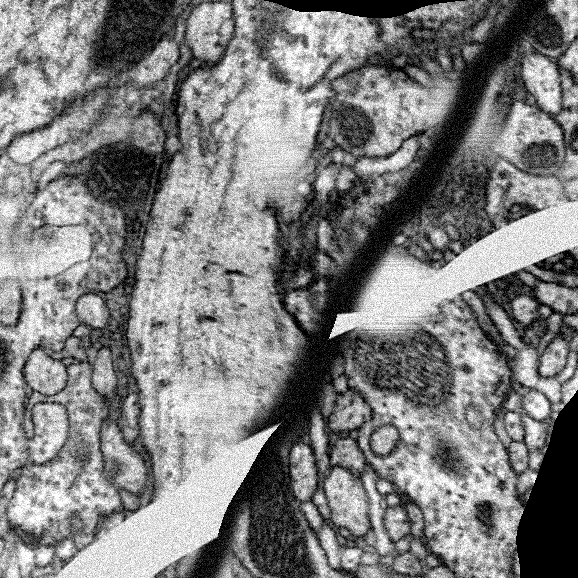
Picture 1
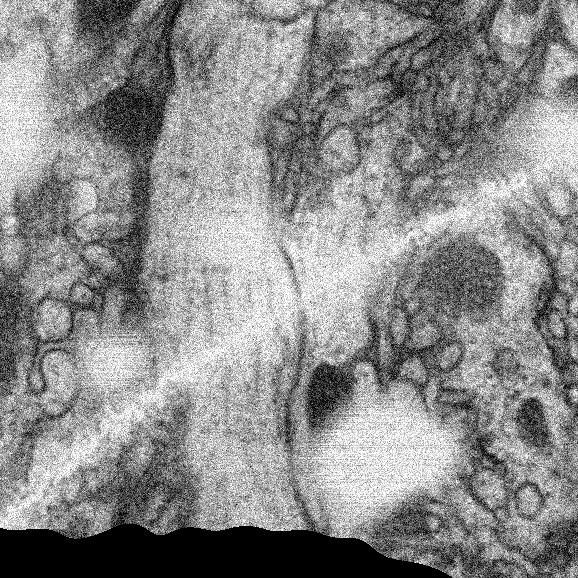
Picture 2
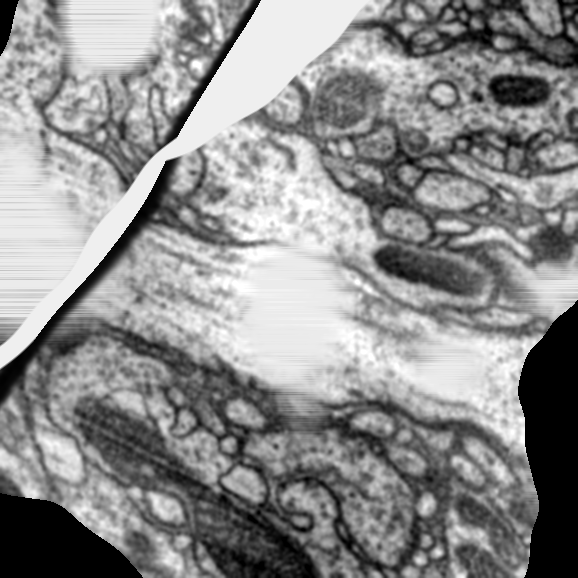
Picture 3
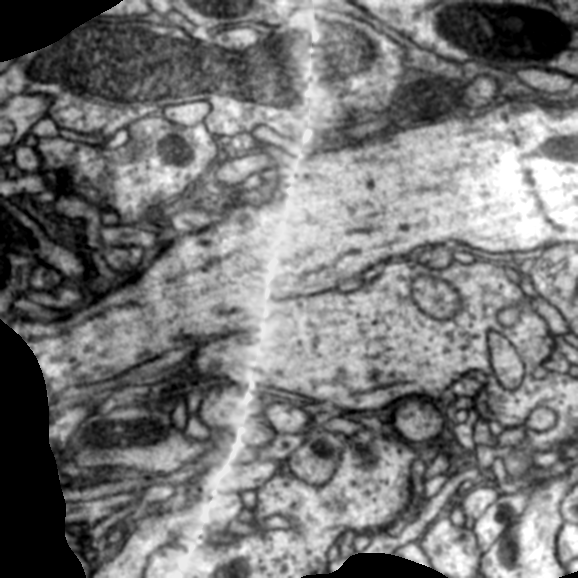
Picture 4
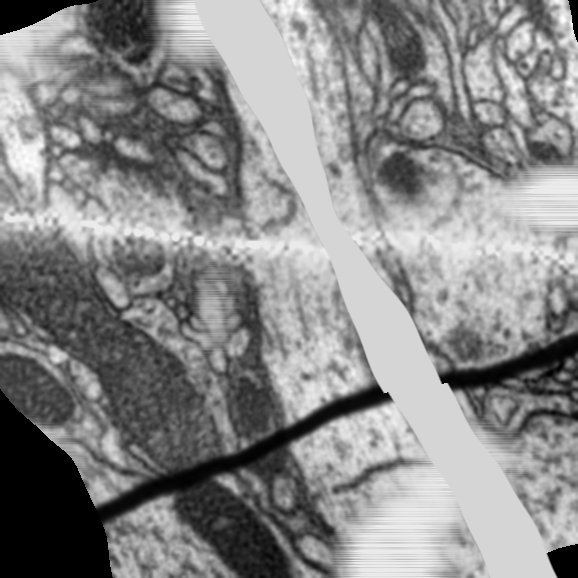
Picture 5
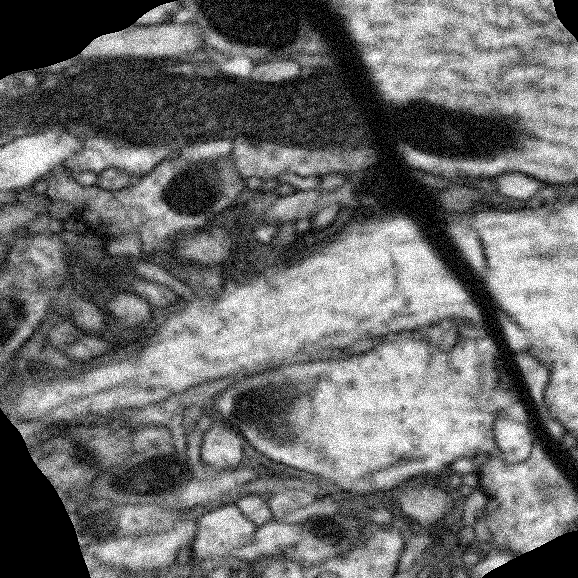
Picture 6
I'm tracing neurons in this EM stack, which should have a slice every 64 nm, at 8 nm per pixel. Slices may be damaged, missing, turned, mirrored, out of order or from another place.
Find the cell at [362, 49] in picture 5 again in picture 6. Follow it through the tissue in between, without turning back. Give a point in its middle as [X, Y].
[143, 440]

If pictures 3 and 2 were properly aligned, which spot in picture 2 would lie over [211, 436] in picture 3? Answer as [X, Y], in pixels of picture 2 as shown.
[86, 277]

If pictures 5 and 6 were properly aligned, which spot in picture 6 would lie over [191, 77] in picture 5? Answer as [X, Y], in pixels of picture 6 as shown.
[63, 340]

